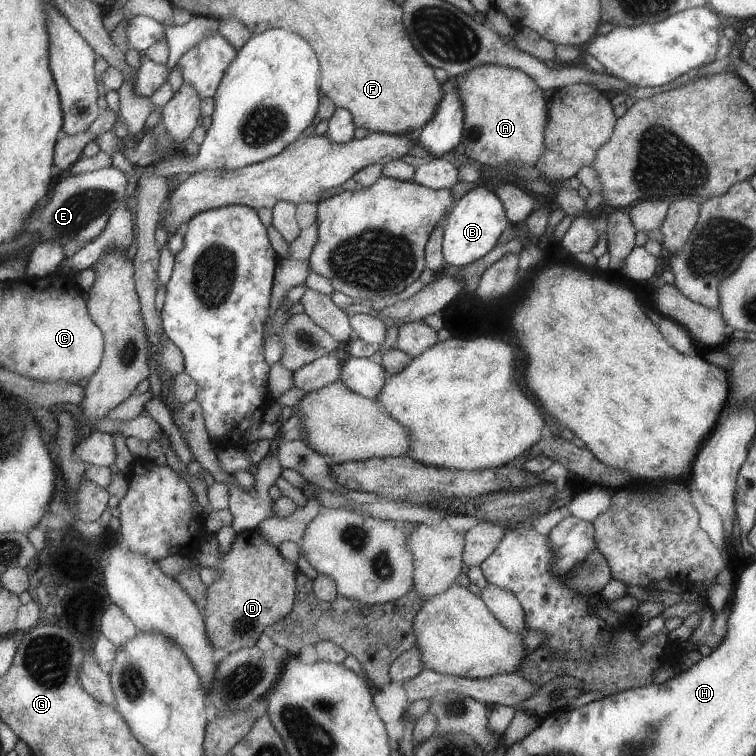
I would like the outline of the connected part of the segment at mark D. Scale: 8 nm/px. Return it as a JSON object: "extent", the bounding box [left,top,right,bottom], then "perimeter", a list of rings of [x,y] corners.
{"extent":[195,530,298,653],"perimeter":[[[256,530],[236,533],[230,550],[224,555],[220,554],[214,535],[210,532],[206,536],[195,557],[201,568],[216,568],[222,572],[222,576],[207,588],[204,618],[212,648],[233,653],[257,646],[256,642],[267,627],[292,612],[298,566],[284,559],[278,548],[268,544],[268,540],[264,540]]]}

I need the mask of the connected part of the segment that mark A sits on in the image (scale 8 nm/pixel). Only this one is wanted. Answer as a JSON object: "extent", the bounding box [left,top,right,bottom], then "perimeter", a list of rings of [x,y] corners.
{"extent":[449,64,549,168],"perimeter":[[[482,64],[463,75],[449,77],[449,80],[454,80],[464,108],[463,143],[466,145],[468,158],[492,168],[504,168],[514,164],[536,166],[547,147],[544,131],[547,126],[549,102],[544,98],[544,91],[530,76],[515,68]]]}

